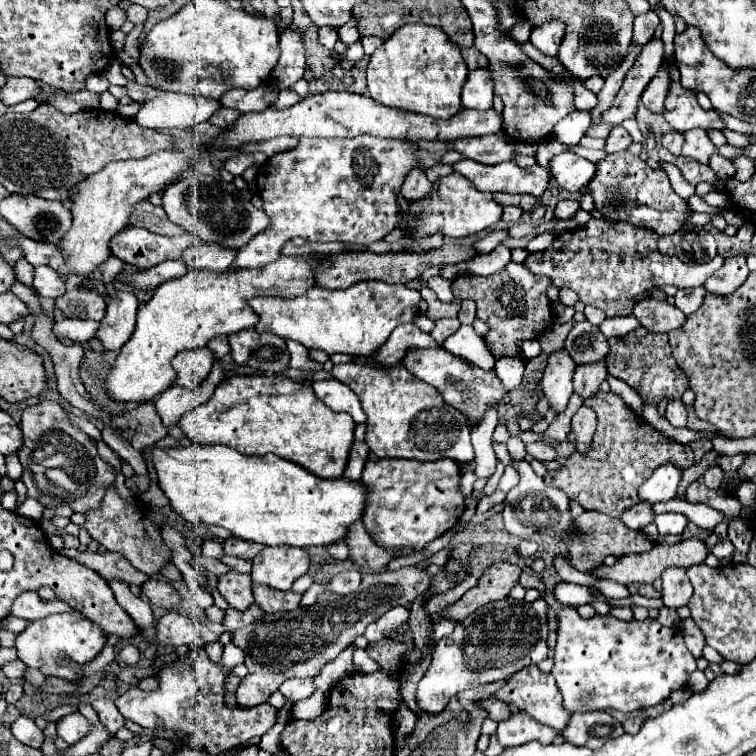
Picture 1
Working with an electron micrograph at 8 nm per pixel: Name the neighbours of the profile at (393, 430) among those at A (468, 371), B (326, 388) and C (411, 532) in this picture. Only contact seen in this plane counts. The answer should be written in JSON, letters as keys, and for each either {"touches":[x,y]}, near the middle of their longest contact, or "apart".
{"A":{"touches":[438,392]},"B":{"touches":[355,393]},"C":{"touches":[414,458]}}

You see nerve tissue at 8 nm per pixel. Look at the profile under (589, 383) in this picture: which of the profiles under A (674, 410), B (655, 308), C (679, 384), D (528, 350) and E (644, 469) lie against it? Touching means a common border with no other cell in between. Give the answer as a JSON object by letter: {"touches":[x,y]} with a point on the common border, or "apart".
{"A":"apart","B":"apart","C":{"touches":[605,366]},"D":"apart","E":{"touches":[591,395]}}

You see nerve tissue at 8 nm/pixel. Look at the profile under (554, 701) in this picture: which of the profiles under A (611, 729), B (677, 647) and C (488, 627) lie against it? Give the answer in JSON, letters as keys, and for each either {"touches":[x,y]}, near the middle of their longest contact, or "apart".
{"A":{"touches":[565,724]},"B":{"touches":[560,694]},"C":{"touches":[521,669]}}

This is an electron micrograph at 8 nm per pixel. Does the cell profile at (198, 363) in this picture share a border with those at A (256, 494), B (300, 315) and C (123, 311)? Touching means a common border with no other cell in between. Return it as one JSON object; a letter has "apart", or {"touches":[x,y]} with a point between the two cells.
{"A":"apart","B":"apart","C":"apart"}

